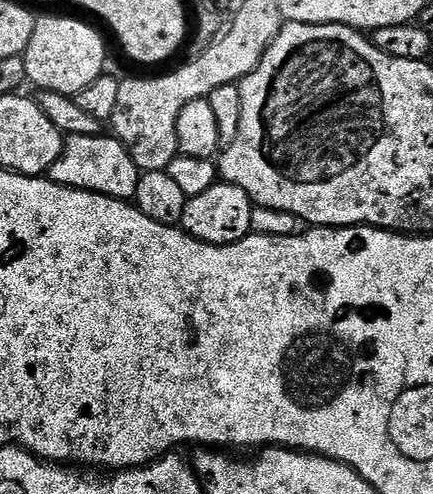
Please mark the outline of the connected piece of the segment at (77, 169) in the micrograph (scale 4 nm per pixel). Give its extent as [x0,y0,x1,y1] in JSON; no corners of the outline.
[49,134,141,200]

